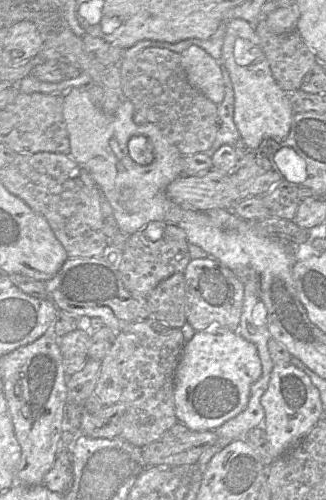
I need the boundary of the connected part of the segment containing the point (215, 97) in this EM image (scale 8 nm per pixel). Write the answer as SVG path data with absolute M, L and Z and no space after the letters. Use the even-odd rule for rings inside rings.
M191 45L181 53L181 63L189 84L219 105L225 96L225 85L218 62L201 47Z

